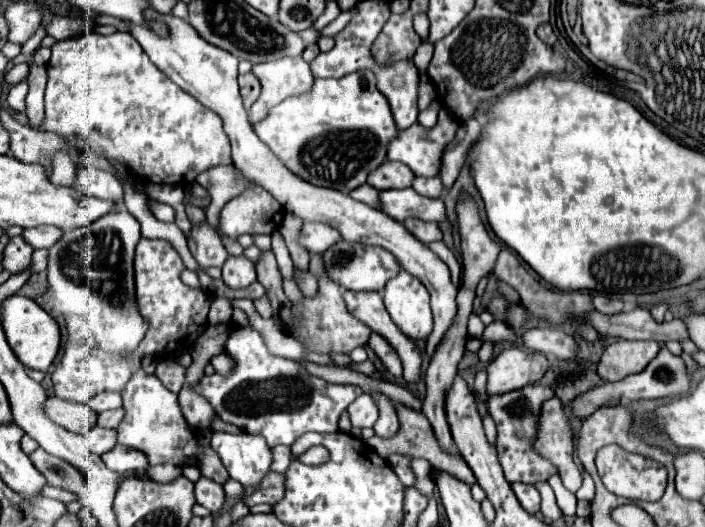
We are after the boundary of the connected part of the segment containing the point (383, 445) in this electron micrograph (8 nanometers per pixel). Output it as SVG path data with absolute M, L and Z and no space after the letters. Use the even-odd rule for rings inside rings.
M395 402L395 408L397 408L397 412L399 412L399 432L397 432L397 436L391 436L391 438L385 438L385 440L381 440L381 438L369 438L369 440L367 440L367 444L369 444L379 456L389 458L391 452L401 452L401 454L407 454L407 456L411 456L411 458L425 458L425 460L429 460L435 468L447 470L449 474L453 474L455 478L459 478L459 480L463 480L463 482L467 482L467 484L471 484L471 486L477 482L475 476L473 476L473 472L467 468L465 460L449 460L449 456L445 456L445 452L441 452L441 446L437 444L437 438L433 436L433 426L429 424L429 420L425 420L425 416L423 416L421 412L415 412L415 410L411 410L411 408L405 408L405 406L401 406L399 402Z

